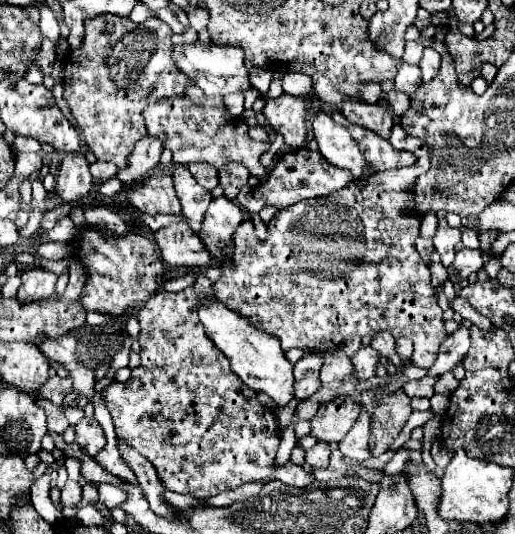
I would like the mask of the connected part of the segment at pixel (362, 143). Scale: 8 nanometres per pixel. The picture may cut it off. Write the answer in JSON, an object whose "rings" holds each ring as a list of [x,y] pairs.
{"rings":[[[334,112],[332,120],[336,124],[344,124],[344,126],[348,124],[348,130],[350,130],[352,138],[360,146],[360,152],[364,154],[364,160],[372,166],[374,172],[386,172],[386,170],[396,170],[396,168],[416,164],[416,156],[412,152],[400,152],[388,140],[376,136],[374,132],[364,130],[360,126],[352,126],[348,122],[348,118],[344,118],[344,114]]]}

